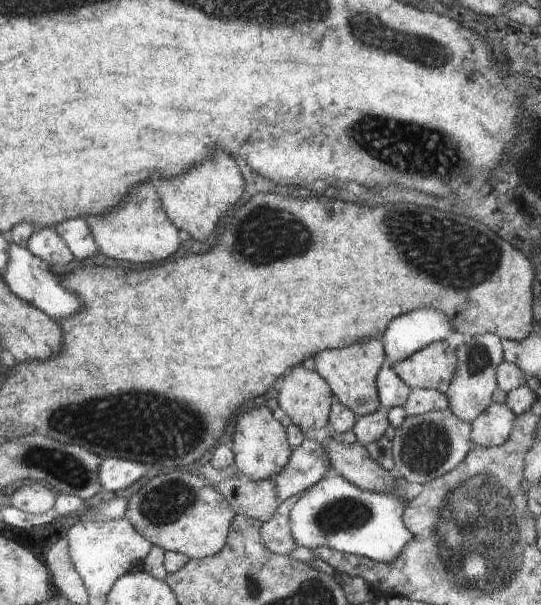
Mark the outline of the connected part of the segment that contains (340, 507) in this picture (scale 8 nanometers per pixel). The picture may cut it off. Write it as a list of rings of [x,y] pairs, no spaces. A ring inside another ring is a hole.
[[[343,475],[321,479],[292,504],[288,518],[292,537],[298,546],[331,550],[391,563],[410,541],[412,534],[404,525],[402,514],[407,506],[407,481],[396,475],[398,488],[389,493],[370,493],[351,484]]]

